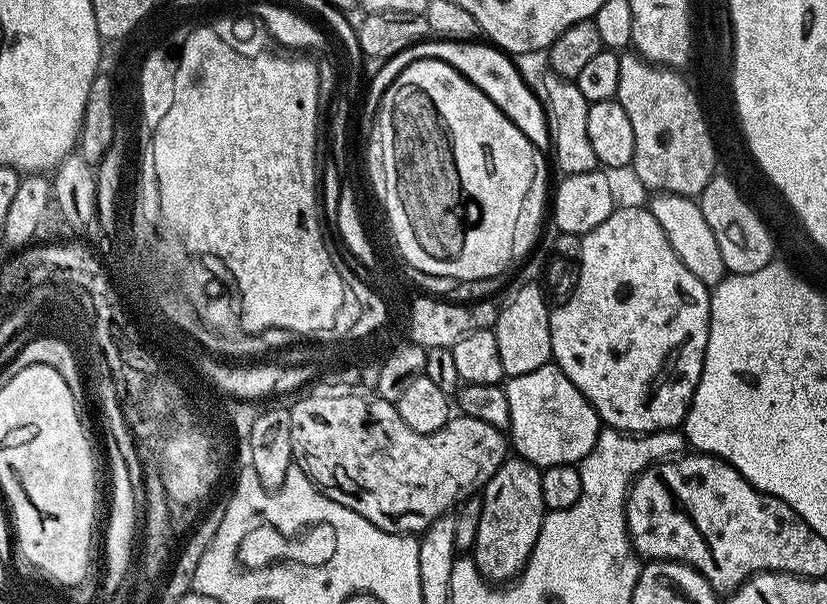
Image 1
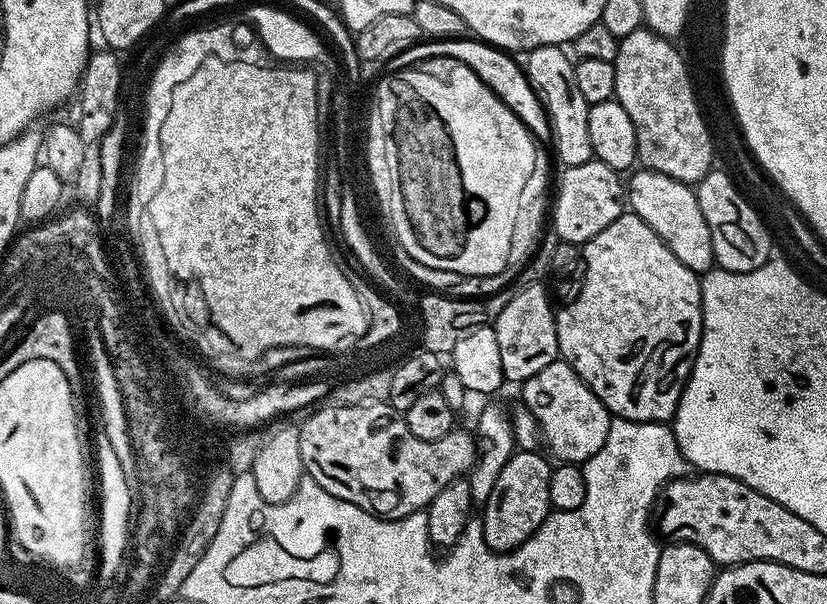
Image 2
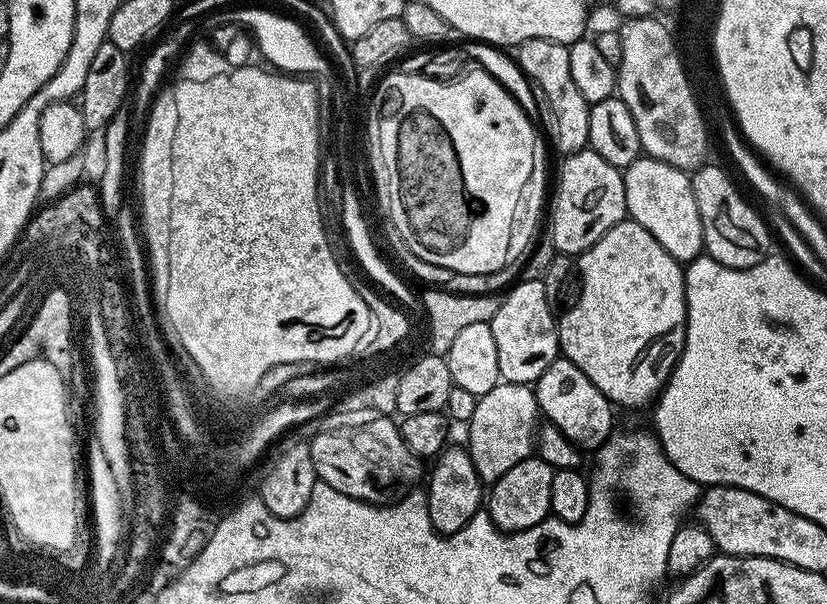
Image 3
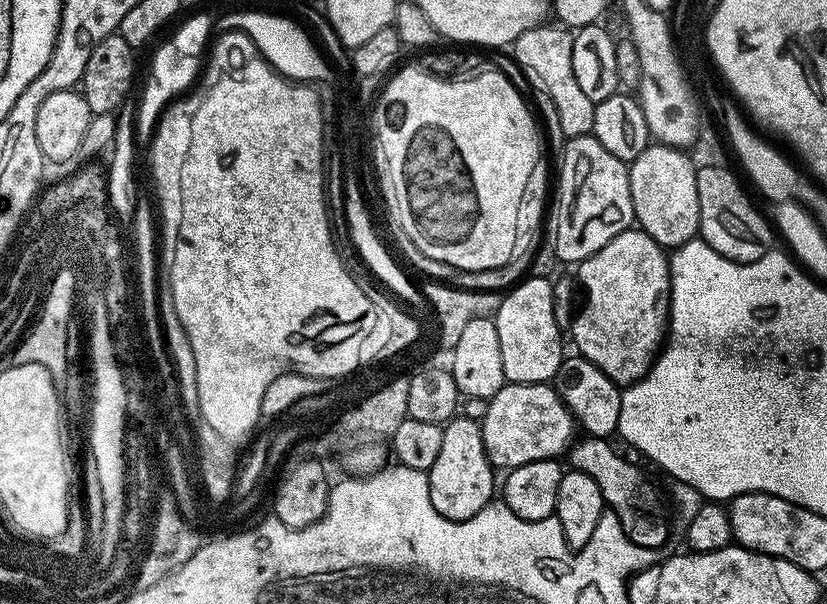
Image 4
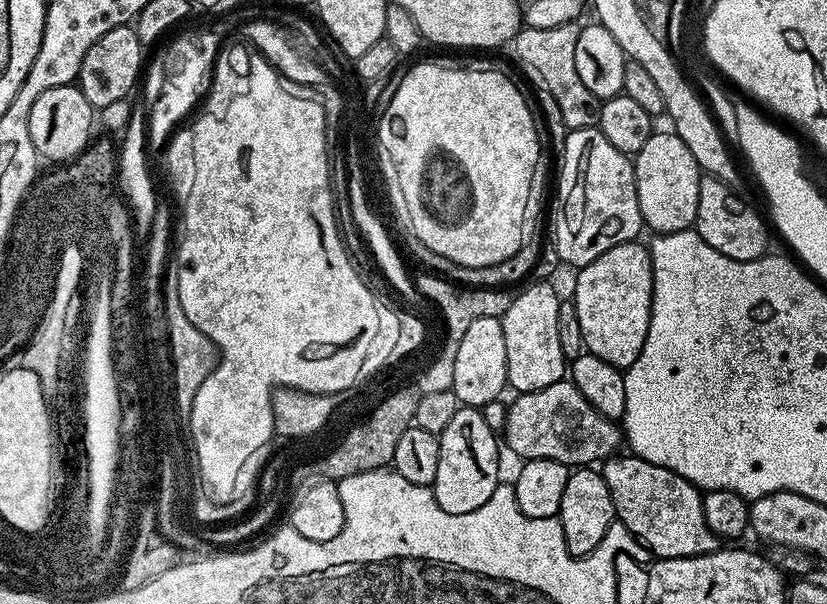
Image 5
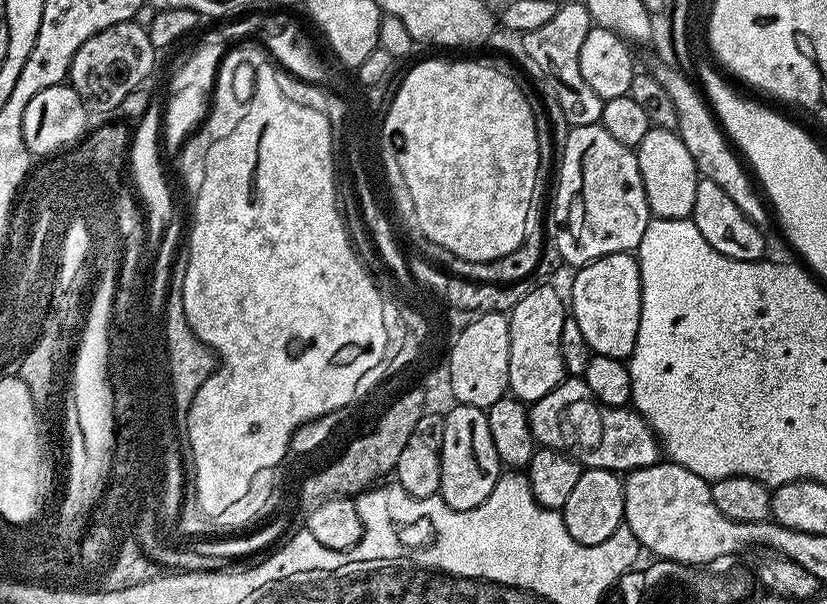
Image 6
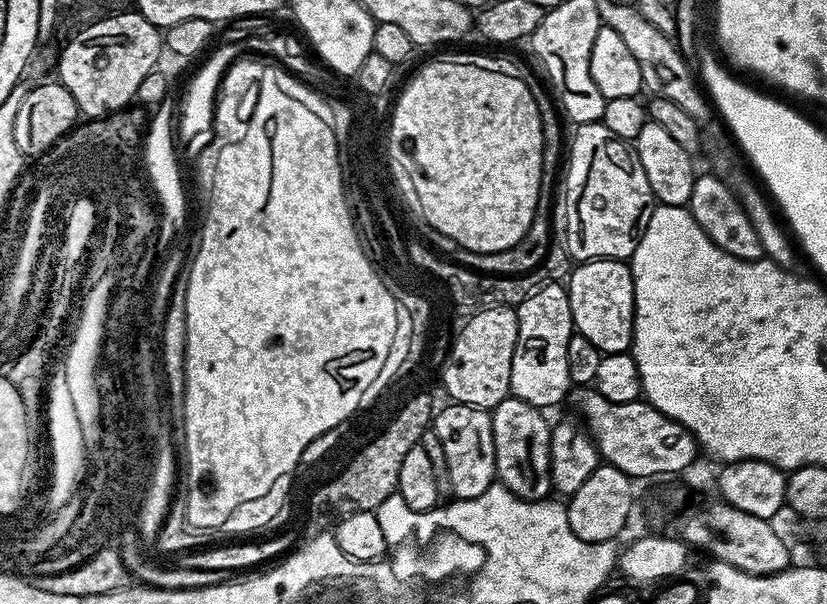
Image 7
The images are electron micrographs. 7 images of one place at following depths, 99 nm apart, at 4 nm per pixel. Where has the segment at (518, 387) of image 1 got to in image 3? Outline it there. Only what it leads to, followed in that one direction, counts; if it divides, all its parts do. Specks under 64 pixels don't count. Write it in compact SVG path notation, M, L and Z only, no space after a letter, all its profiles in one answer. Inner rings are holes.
M558 358L536 379L534 385L536 406L543 419L552 424L563 436L576 445L577 449L599 449L600 445L613 435L613 405L601 394L598 386L574 366L574 362ZM545 416L545 417L544 417Z

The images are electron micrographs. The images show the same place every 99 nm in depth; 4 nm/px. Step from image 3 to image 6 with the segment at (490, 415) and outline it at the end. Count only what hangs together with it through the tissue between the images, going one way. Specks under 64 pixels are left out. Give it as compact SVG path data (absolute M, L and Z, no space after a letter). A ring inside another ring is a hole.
M565 378L558 387L550 390L546 398L531 401L527 409L529 429L532 438L541 448L552 448L555 452L566 452L577 464L584 468L605 468L617 474L627 474L642 466L650 466L661 459L662 449L652 429L648 427L643 416L631 407L611 408L599 404L586 382L582 378Z

